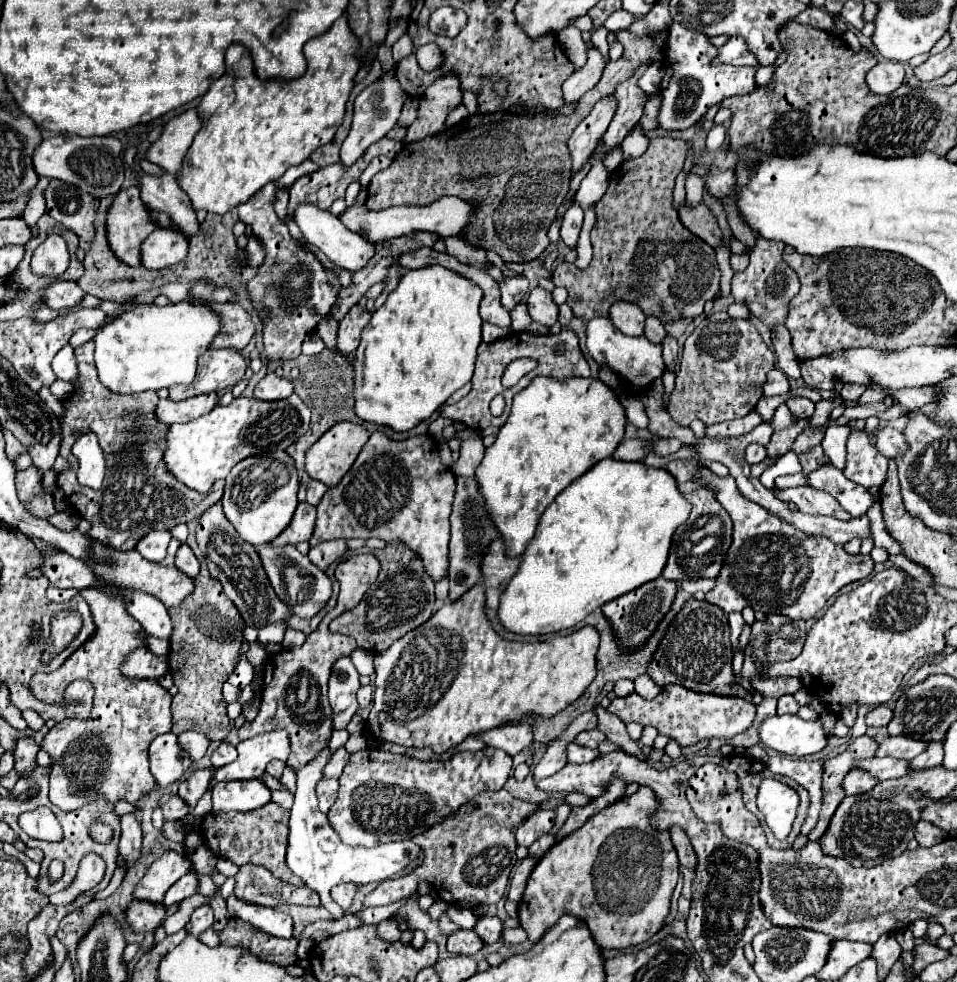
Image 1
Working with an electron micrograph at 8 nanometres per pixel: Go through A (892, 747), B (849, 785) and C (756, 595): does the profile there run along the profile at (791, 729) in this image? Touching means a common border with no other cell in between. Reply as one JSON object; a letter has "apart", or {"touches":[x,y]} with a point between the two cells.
{"A":"apart","B":"apart","C":"apart"}

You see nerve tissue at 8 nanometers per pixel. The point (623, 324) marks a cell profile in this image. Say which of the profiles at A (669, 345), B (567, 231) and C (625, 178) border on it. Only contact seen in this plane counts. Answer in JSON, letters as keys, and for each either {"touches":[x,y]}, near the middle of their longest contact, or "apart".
{"A":"apart","B":"apart","C":{"touches":[630,303]}}

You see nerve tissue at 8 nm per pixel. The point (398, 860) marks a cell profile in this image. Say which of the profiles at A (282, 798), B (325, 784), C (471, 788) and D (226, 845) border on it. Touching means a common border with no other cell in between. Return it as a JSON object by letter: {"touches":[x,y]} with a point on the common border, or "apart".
{"A":{"touches":[293,801]},"B":{"touches":[316,797]},"C":{"touches":[360,845]},"D":{"touches":[286,841]}}

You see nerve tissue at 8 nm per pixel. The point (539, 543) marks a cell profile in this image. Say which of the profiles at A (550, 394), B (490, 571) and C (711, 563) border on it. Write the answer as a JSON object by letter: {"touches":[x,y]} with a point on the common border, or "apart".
{"A":{"touches":[555,498]},"B":{"touches":[507,583]},"C":{"touches":[678,526]}}

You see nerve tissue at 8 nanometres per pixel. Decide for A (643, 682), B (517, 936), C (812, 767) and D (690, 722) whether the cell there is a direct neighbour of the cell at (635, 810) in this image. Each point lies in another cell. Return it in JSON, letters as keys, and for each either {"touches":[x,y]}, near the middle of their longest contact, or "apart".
{"A":"apart","B":{"touches":[523,930]},"C":"apart","D":"apart"}

